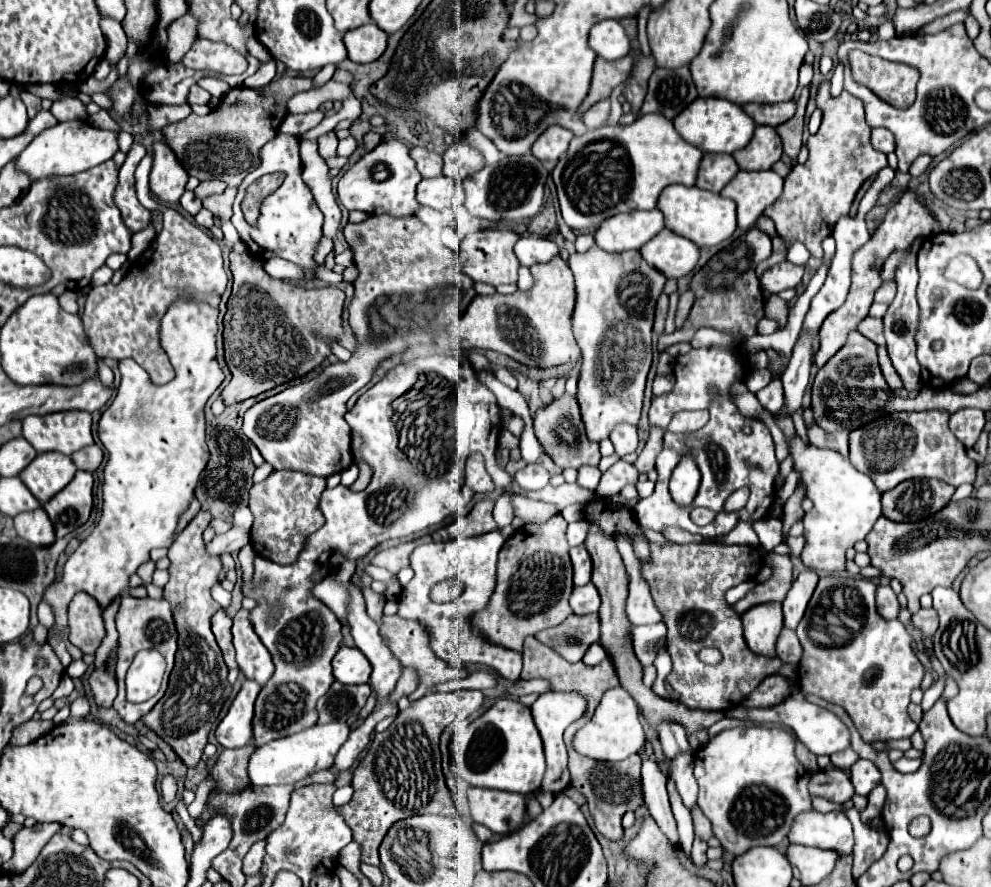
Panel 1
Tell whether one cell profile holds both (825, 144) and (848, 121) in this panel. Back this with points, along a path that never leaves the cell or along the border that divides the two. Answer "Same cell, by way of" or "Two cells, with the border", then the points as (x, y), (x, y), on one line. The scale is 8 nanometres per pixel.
Same cell, by way of (837, 135)

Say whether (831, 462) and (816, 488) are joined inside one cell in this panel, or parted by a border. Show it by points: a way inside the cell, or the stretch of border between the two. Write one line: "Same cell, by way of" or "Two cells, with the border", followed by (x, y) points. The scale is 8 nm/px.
Same cell, by way of (823, 476)

